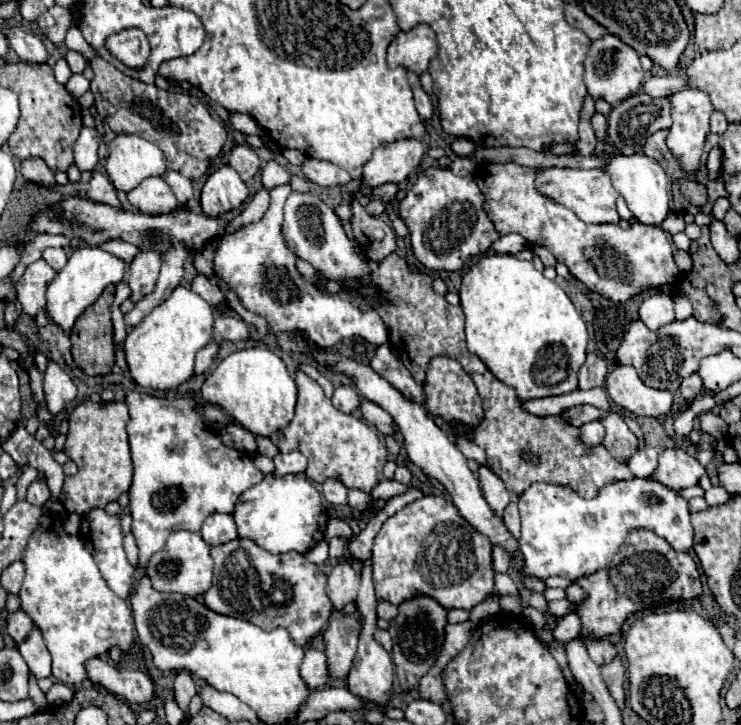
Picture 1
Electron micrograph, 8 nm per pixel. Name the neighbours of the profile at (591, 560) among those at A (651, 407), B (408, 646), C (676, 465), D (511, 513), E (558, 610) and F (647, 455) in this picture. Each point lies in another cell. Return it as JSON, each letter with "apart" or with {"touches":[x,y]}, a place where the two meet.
{"A":"apart","B":"apart","C":{"touches":[663,484]},"D":{"touches":[520,518]},"E":"apart","F":{"touches":[642,477]}}

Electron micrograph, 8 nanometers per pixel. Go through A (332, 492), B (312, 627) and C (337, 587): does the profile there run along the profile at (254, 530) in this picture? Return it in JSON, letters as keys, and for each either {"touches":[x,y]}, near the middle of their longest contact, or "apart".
{"A":{"touches":[322,496]},"B":{"touches":[268,550]},"C":"apart"}

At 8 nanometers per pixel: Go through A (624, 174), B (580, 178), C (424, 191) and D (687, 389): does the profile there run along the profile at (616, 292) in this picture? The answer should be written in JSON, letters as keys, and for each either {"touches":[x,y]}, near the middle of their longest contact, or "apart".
{"A":{"touches":[646,224]},"B":{"touches":[567,206]},"C":{"touches":[485,207]},"D":"apart"}

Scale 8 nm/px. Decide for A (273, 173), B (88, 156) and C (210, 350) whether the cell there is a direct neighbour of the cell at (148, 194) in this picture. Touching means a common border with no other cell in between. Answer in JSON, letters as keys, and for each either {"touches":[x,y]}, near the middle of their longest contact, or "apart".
{"A":"apart","B":"apart","C":"apart"}

